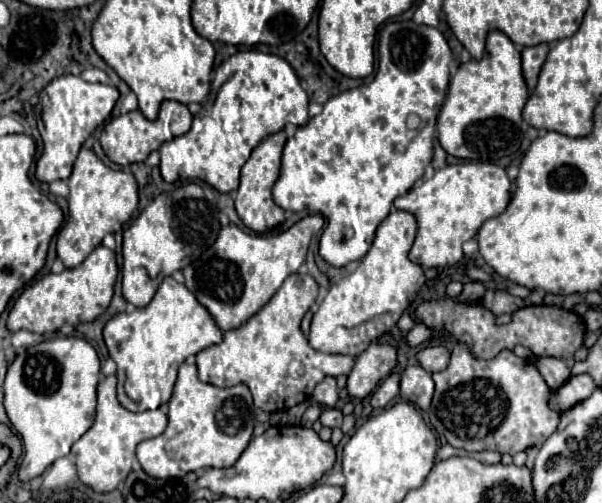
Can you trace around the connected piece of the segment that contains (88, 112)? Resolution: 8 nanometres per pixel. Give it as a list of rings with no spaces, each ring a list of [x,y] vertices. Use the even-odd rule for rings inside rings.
[[[63,74],[59,78],[53,78],[45,86],[39,96],[45,134],[43,134],[43,152],[37,158],[37,168],[35,168],[37,180],[53,182],[69,178],[79,148],[91,136],[91,132],[109,118],[117,98],[119,98],[117,88],[107,84],[89,84],[81,76],[73,74]]]

